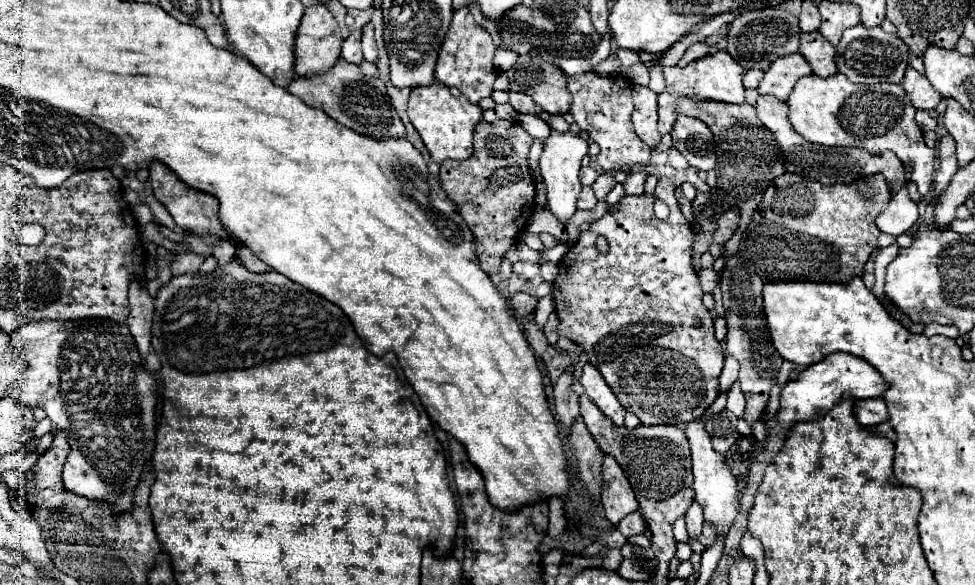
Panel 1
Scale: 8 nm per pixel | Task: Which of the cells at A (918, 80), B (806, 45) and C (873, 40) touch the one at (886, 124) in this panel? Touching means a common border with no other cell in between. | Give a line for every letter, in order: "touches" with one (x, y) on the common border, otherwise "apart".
A: touches (904, 90)
B: touches (822, 76)
C: touches (865, 83)

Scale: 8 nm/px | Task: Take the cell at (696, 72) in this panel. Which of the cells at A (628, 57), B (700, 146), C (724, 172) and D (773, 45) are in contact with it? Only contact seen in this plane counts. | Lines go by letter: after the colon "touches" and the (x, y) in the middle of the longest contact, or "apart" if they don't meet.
A: apart
B: touches (672, 124)
C: touches (702, 99)
D: touches (736, 60)

